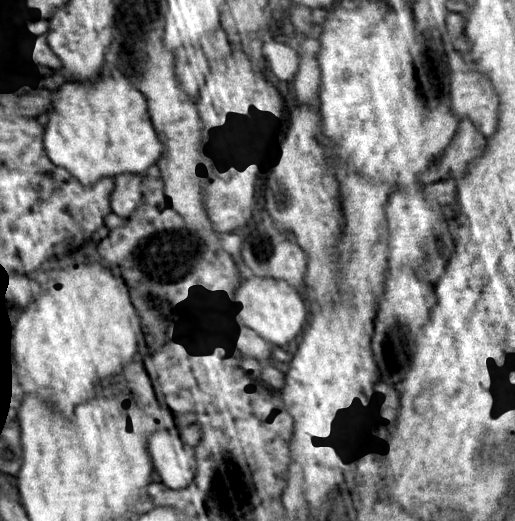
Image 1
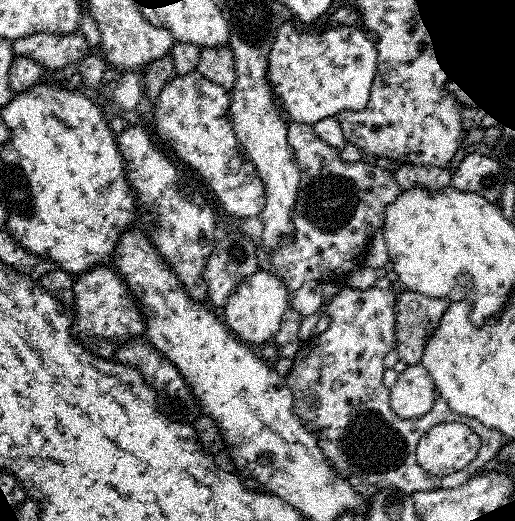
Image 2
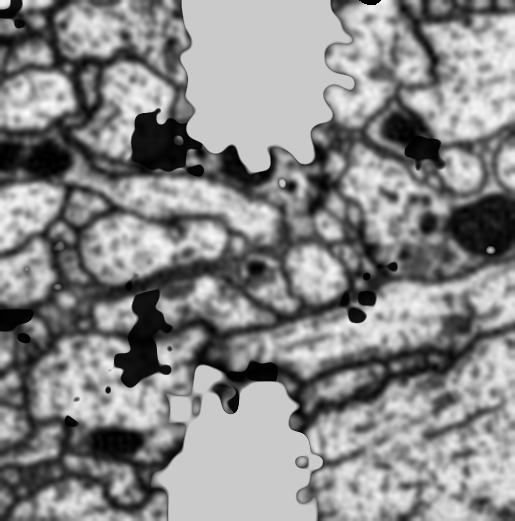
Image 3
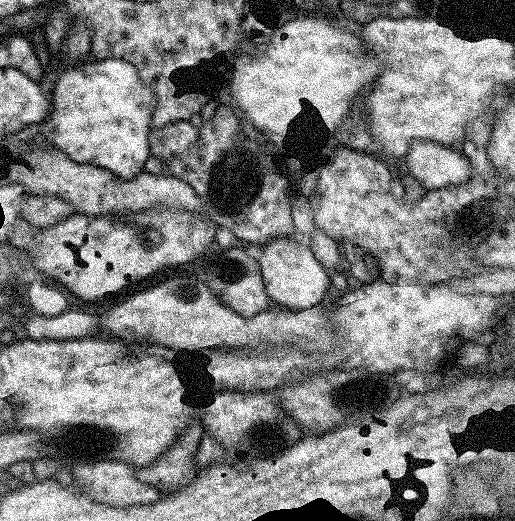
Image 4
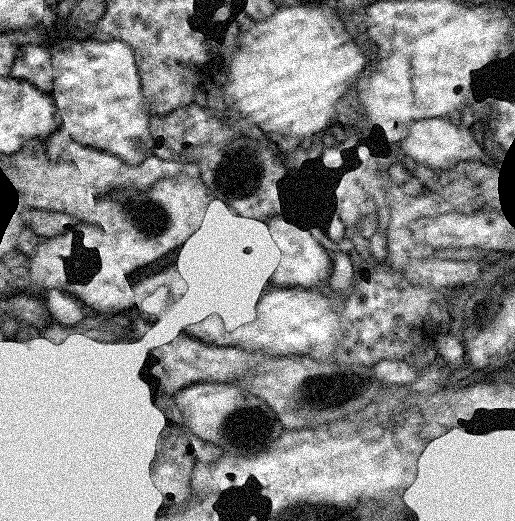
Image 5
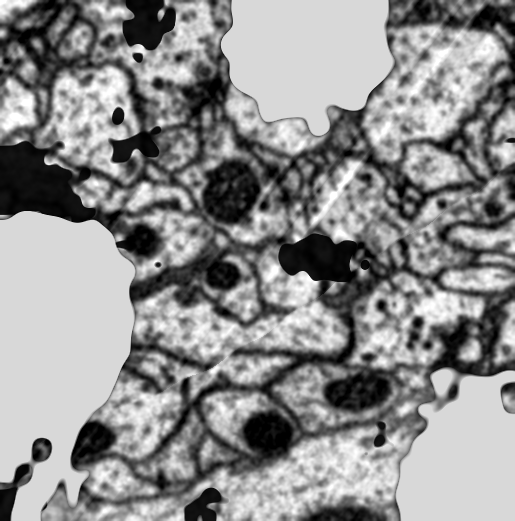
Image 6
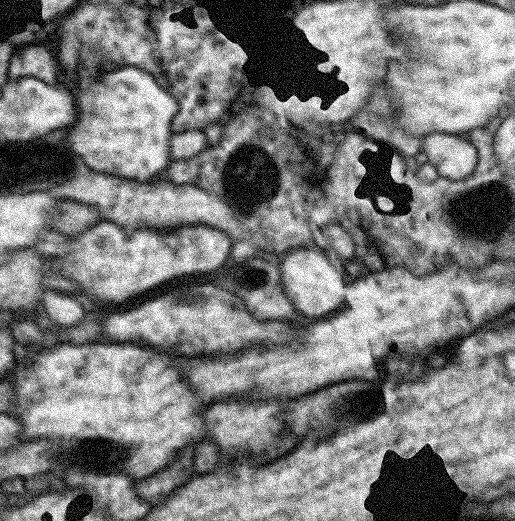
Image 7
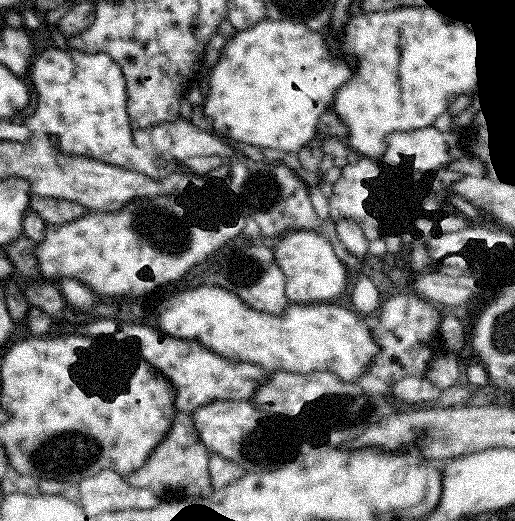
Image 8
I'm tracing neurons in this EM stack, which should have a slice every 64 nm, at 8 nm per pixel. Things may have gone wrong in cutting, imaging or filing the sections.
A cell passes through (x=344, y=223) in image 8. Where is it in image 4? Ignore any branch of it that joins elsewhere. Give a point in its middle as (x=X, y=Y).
(x=327, y=252)

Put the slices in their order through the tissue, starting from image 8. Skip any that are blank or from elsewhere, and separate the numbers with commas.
8, 5, 6, 4, 1, 7, 2, 3

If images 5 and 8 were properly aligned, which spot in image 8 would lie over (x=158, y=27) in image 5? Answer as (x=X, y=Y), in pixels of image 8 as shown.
(x=146, y=39)

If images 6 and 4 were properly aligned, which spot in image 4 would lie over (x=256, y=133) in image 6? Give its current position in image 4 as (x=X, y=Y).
(x=258, y=128)

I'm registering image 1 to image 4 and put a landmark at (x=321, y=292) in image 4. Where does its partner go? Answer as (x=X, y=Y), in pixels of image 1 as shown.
(x=289, y=334)

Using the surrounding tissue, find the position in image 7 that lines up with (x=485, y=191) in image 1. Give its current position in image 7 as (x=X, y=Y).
(x=205, y=504)

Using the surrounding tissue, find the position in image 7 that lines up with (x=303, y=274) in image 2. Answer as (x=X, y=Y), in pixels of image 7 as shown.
(x=305, y=228)

